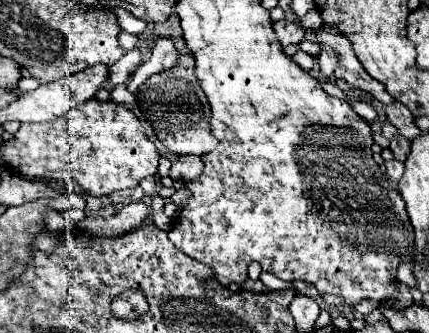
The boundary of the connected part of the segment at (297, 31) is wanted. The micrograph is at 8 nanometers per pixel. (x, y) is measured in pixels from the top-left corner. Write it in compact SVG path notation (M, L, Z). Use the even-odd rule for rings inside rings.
M281 20L281 22L275 22L275 34L277 34L277 40L281 46L289 46L289 44L301 44L305 40L305 28L303 28L303 22L287 22L287 20Z

